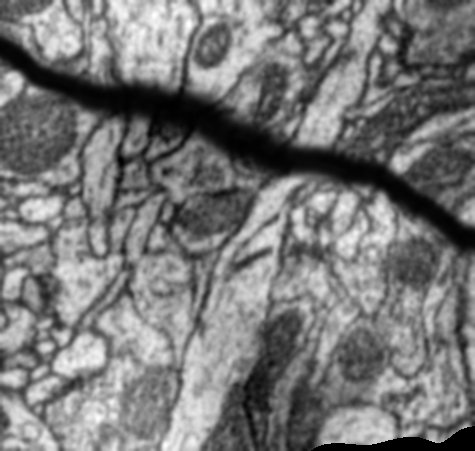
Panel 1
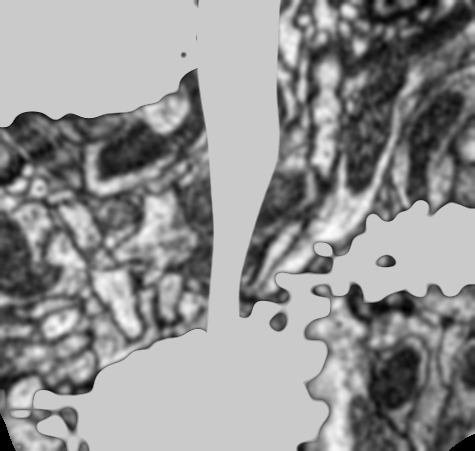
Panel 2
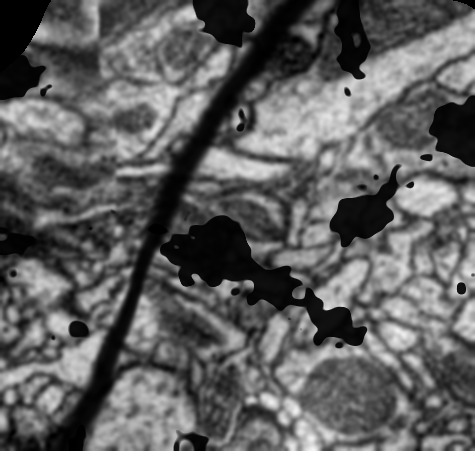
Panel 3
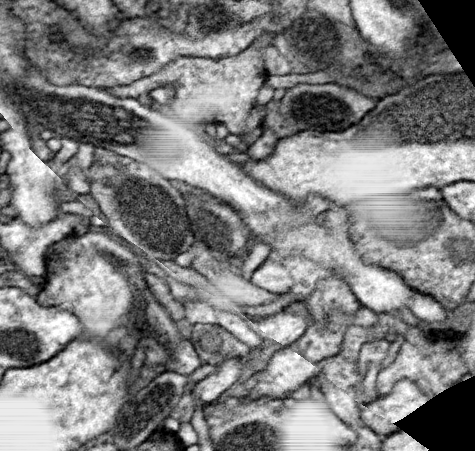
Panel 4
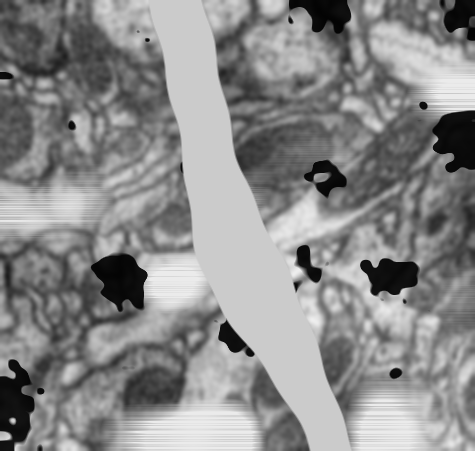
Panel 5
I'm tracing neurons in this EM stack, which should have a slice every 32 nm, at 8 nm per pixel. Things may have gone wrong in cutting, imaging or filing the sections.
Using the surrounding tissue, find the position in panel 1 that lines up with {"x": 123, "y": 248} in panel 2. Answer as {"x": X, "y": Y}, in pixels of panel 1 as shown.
{"x": 159, "y": 165}

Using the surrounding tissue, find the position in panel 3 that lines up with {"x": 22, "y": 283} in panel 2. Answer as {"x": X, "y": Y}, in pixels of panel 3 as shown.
{"x": 376, "y": 388}

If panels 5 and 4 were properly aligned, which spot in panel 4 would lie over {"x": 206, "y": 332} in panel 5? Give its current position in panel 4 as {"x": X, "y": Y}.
{"x": 307, "y": 193}

